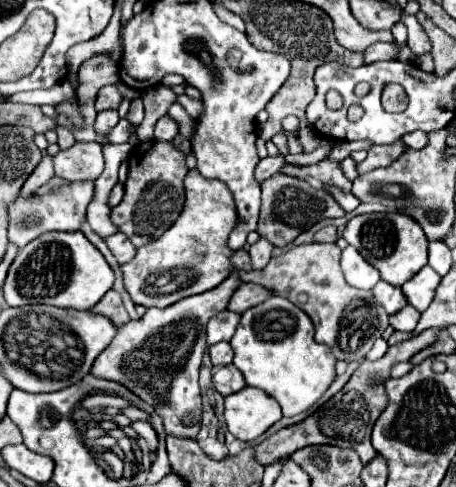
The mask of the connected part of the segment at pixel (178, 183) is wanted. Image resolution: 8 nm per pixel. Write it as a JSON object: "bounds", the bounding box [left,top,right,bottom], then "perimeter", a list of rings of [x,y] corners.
{"bounds":[110,140,188,248],"perimeter":[[[150,140],[136,144],[130,154],[130,172],[124,184],[124,200],[110,210],[112,224],[128,236],[128,240],[140,248],[152,240],[158,240],[180,216],[184,206],[184,176],[188,172],[184,154],[178,152],[172,142]]]}

